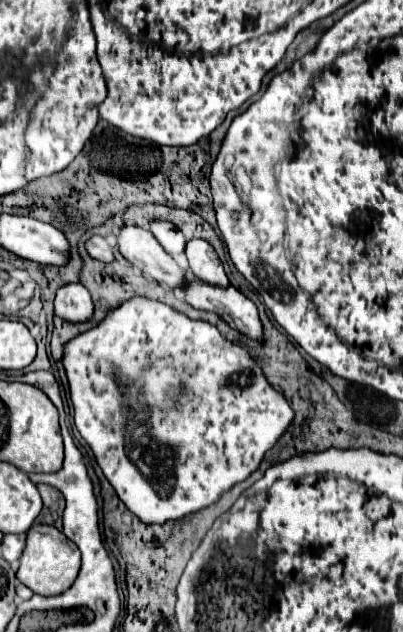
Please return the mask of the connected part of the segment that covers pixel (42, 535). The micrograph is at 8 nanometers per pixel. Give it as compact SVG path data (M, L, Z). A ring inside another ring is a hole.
M35 524L27 532L27 544L19 560L17 578L35 594L55 596L65 592L73 584L79 566L81 566L81 552L61 530L45 524Z

